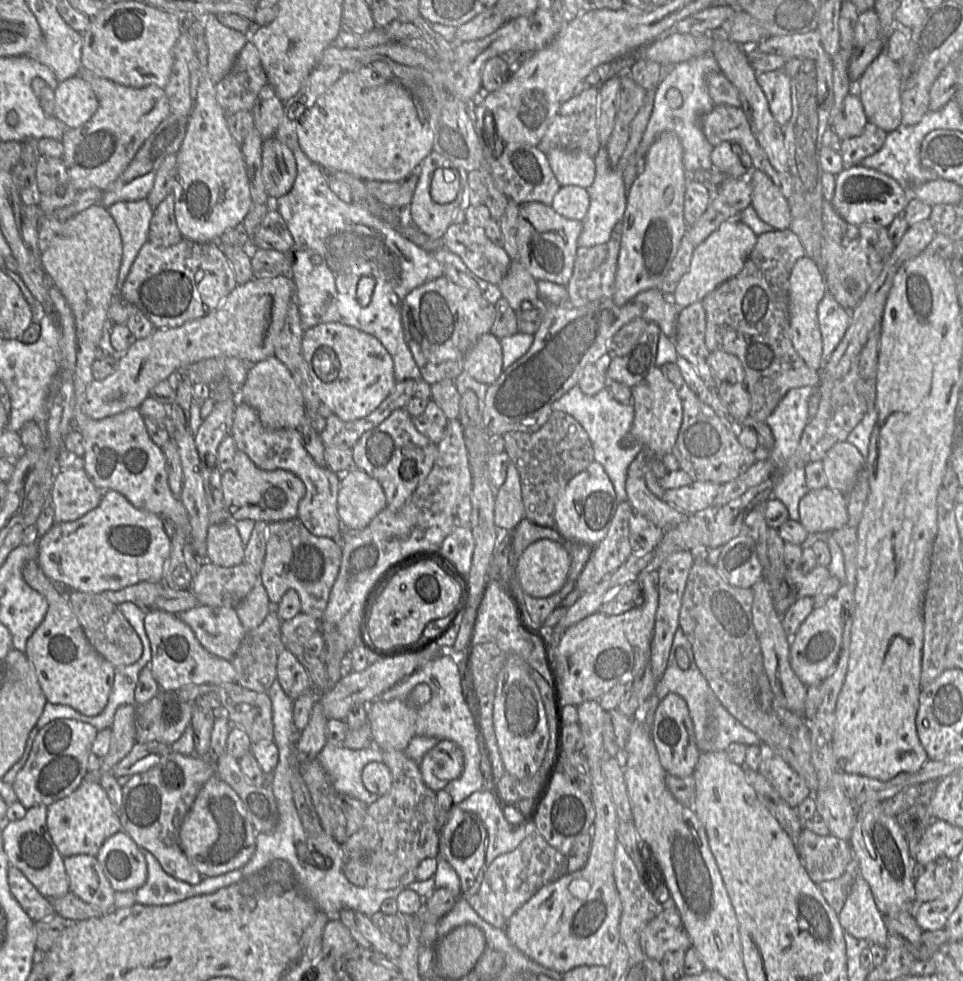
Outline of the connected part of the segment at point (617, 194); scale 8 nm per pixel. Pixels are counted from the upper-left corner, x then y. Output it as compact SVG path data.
M601 146L594 161L595 178L592 185L586 189L590 205L582 220L582 231L577 241L578 247L592 247L606 243L610 239L614 226L622 221L627 204L627 191L622 172L617 167L611 166L605 147Z

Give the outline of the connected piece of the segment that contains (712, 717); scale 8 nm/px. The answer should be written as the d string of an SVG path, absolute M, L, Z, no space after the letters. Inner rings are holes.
M678 627L675 633L666 669L662 678L656 683L654 693L659 701L669 693L675 693L685 700L693 722L696 745L700 752L725 751L731 743L742 743L746 746L761 744L759 737L730 715L715 696L707 680L697 667L692 646L681 627ZM678 648L683 648L687 652L690 660L690 667L687 670L683 670L678 666L676 660L676 650Z

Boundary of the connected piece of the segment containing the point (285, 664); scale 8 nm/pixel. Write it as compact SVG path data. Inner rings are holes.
M283 648L279 653L276 669L276 679L284 693L293 701L313 689L307 670L288 649Z

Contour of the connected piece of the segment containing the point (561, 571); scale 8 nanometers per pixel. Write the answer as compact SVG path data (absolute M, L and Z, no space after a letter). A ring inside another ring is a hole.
M541 539L522 552L516 574L524 593L534 598L547 598L562 589L569 568L566 551L553 540Z

